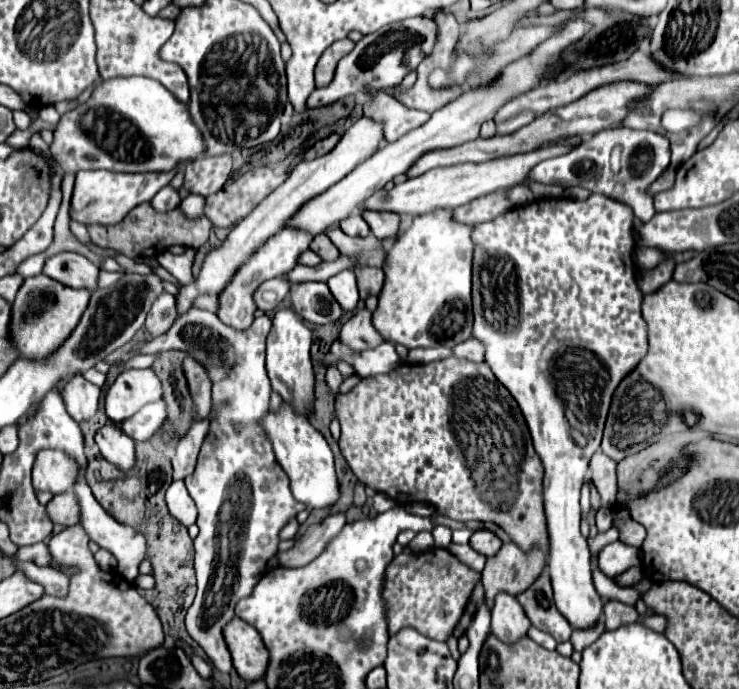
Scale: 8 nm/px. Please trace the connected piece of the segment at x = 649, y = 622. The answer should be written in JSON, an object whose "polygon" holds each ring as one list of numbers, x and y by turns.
{"polygon":[[652,614,652,616,648,616,648,618,642,618,642,624,646,624,648,628,652,628,652,630,656,630,656,632,664,632,664,628,666,628,666,618]]}

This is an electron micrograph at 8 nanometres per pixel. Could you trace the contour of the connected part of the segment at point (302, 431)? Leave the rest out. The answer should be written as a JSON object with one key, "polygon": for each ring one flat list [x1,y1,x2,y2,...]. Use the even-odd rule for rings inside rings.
{"polygon":[[272,392,272,408,276,408,276,412,268,410,268,414,258,424,264,430,266,438,272,442,278,464,284,468,284,472,290,478,292,494,300,502,304,502,310,510,334,504,338,500,338,480,336,480,336,472,334,472,334,456,332,456,328,442,308,422,308,418,304,414,296,412,290,402,282,402,280,394,276,394,276,392]]}

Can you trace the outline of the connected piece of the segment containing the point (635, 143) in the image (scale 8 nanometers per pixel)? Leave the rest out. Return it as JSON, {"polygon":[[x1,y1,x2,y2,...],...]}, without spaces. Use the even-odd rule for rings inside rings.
{"polygon":[[614,128,602,130,592,138,584,140,578,148,572,148,568,154,544,160,536,164,526,180,534,184,556,184,562,188,582,186,592,194,604,194,612,200,620,200,632,208,634,216,642,222,654,218,654,198,646,190,650,184,668,168,670,164,670,144,662,134,650,130,630,130]]}

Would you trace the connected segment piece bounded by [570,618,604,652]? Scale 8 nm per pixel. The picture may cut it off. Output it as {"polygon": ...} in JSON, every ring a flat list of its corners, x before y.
{"polygon":[[600,618,600,620,598,620,594,626,590,626,590,628,574,628,570,642,574,644,574,650,582,652,582,650,584,650,590,642,594,642,602,632,604,632,604,620]]}

